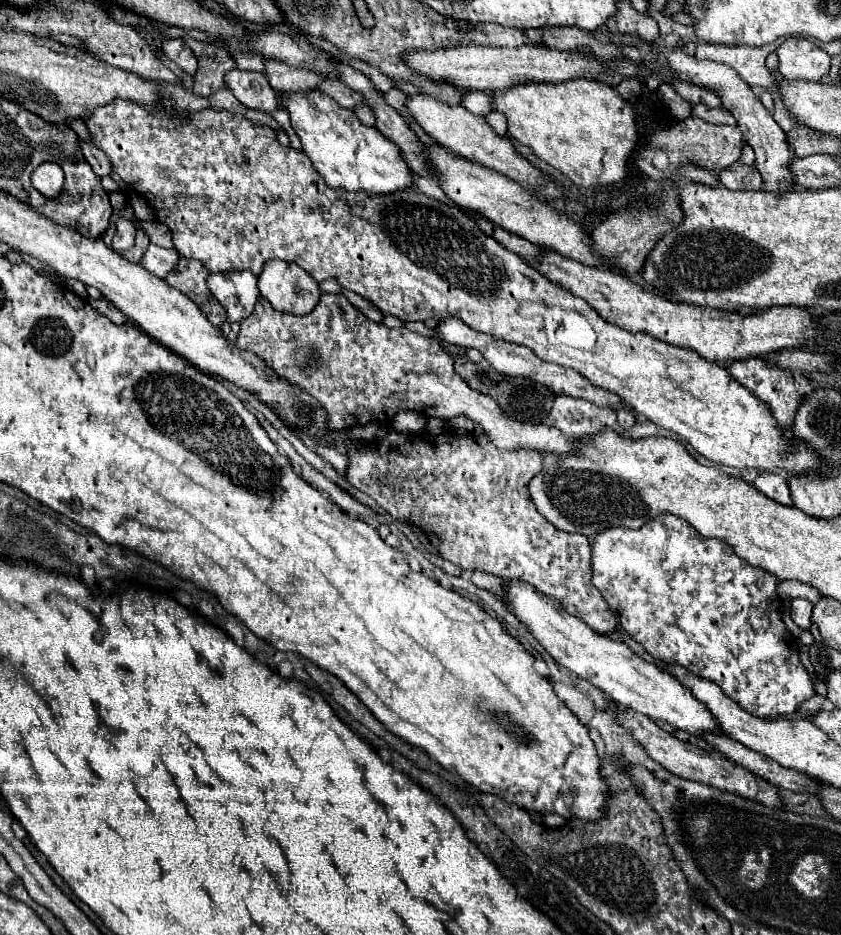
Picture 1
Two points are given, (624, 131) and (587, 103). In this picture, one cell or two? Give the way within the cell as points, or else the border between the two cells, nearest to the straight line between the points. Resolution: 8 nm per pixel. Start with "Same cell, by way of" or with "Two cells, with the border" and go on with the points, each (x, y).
Same cell, by way of (613, 131)

